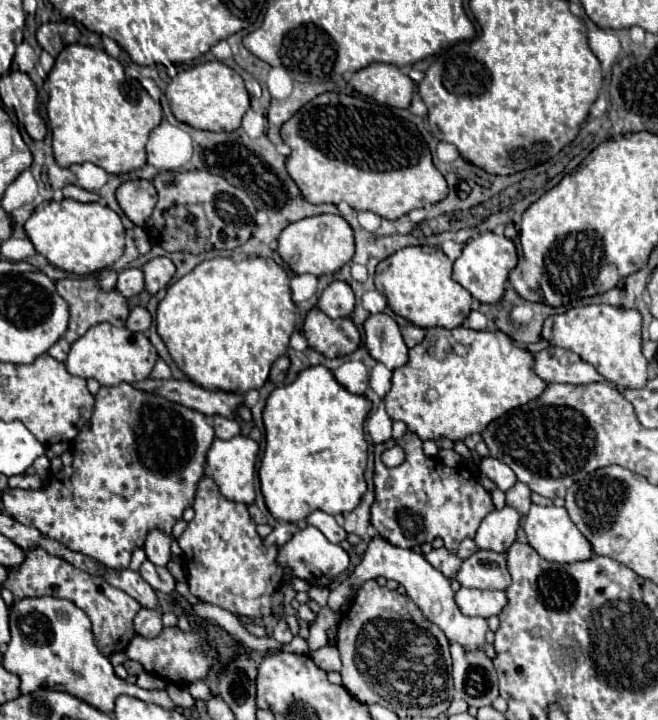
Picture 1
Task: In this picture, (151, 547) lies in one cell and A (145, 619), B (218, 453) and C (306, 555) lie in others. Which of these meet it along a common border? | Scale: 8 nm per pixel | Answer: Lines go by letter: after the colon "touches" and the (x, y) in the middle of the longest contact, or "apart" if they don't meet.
A: apart
B: apart
C: apart

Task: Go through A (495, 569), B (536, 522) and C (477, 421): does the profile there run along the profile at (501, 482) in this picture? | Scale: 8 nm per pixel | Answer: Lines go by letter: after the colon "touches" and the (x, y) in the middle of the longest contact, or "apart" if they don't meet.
A: apart
B: apart
C: apart

